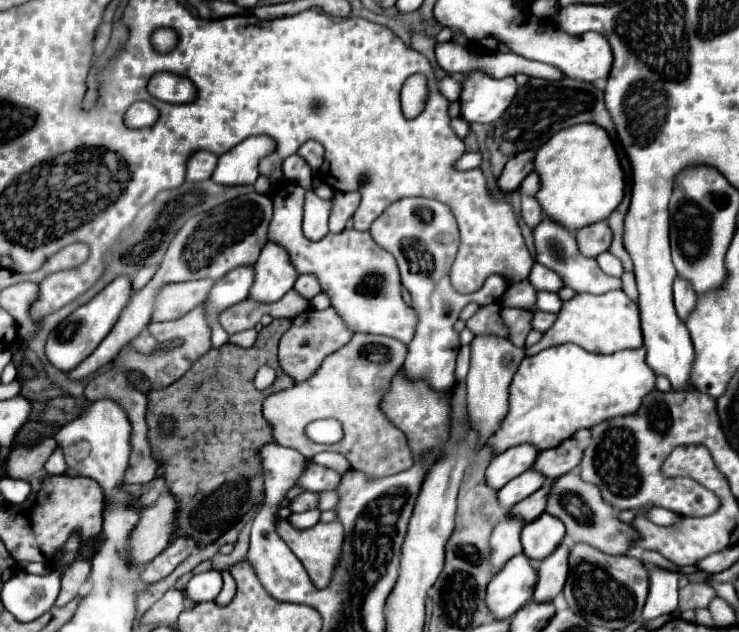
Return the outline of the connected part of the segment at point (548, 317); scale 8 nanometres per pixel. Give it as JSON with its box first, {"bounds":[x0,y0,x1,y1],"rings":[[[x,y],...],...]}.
{"bounds":[532,311,556,333],"rings":[[[536,311],[536,313],[534,313],[534,319],[532,319],[532,329],[544,333],[544,331],[554,323],[554,319],[556,319],[554,313],[542,313],[542,311]]]}

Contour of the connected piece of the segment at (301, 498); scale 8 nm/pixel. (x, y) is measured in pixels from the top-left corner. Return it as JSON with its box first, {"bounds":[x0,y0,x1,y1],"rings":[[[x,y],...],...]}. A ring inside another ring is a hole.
{"bounds":[288,491,318,513],"rings":[[[304,491],[294,501],[290,501],[288,507],[290,507],[292,513],[302,513],[306,509],[314,509],[316,503],[318,503],[318,495],[316,493],[310,493],[310,491]]]}

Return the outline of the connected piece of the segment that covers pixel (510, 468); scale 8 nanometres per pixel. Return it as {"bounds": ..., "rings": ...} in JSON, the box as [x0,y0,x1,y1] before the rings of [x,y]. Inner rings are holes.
{"bounds":[486,445,538,491],"rings":[[[530,445],[510,447],[506,453],[496,455],[486,469],[486,485],[490,485],[490,489],[498,491],[510,479],[528,471],[534,465],[536,455],[538,455],[538,449],[530,447]]]}

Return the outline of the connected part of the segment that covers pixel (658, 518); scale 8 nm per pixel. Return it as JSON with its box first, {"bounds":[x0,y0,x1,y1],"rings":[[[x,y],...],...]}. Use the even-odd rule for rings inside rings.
{"bounds":[648,507,679,523],"rings":[[[652,507],[652,509],[648,511],[648,519],[650,519],[652,523],[677,523],[679,515],[670,513],[670,511],[666,511],[666,509],[660,509],[660,507]]]}

